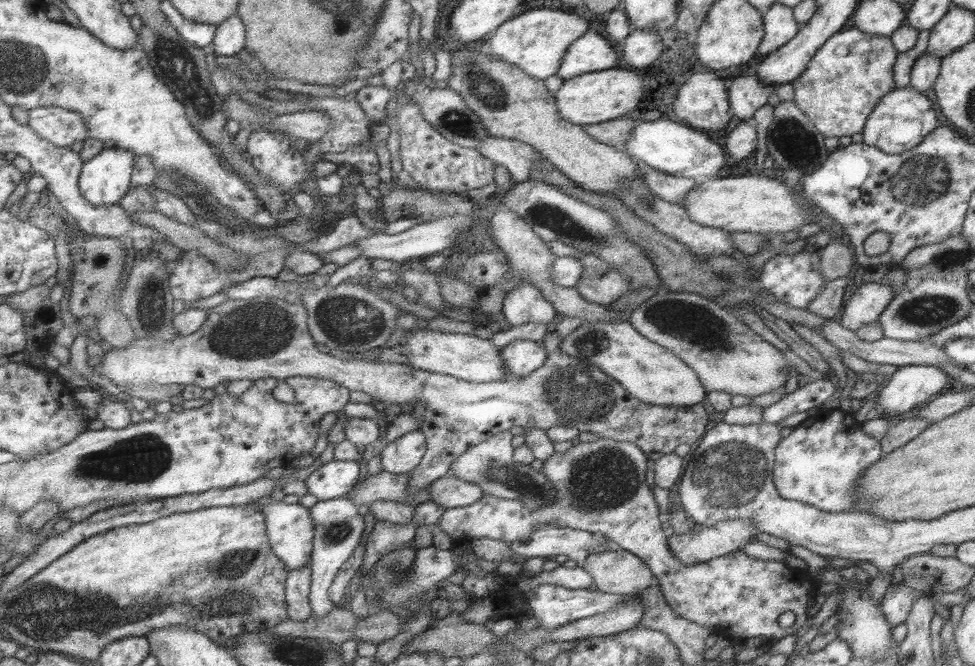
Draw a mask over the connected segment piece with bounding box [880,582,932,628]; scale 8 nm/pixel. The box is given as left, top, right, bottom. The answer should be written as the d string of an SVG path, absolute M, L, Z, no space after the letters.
M903 582L889 584L888 587L886 588L886 591L884 592L884 595L882 596L882 599L880 600L880 605L882 606L883 614L887 619L887 624L889 624L891 628L894 628L899 624L905 622L907 615L909 614L912 602L918 596L922 596L922 595L927 595L932 597L931 595L923 594L923 592L915 590L914 588L909 588L909 586L907 586Z

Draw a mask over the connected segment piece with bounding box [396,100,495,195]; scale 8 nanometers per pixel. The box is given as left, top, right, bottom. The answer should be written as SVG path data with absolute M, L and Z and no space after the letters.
M410 100L397 107L399 126L398 157L402 170L418 184L422 190L439 194L464 194L494 182L494 169L489 160L479 155L476 148L465 148L452 144L431 124L420 117L418 102Z

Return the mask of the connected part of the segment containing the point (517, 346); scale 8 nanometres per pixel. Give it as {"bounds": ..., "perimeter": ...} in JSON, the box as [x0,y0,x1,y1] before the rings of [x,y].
{"bounds":[500,339,546,378],"perimeter":[[[515,339],[500,349],[500,357],[506,368],[506,378],[527,376],[539,368],[546,357],[542,341]]]}

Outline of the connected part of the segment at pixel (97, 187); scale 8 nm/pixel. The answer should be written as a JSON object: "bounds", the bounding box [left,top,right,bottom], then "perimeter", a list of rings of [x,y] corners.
{"bounds":[78,148,136,206],"perimeter":[[[105,148],[83,162],[78,177],[80,194],[93,206],[117,204],[129,191],[130,177],[136,158],[129,150]]]}

